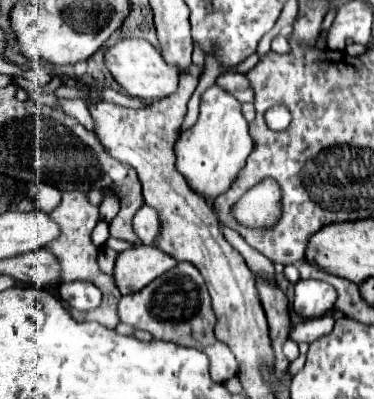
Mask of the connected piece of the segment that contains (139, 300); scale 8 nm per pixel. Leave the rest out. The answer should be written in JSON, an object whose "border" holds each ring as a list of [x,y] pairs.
{"border":[[[178,263],[174,269],[146,285],[146,289],[124,295],[118,305],[120,321],[134,325],[136,329],[150,331],[154,339],[174,341],[182,347],[194,347],[202,351],[210,359],[210,377],[214,383],[226,383],[234,375],[238,375],[238,359],[230,353],[230,347],[224,341],[218,341],[214,335],[216,317],[210,305],[210,293],[198,269],[190,263]]]}

